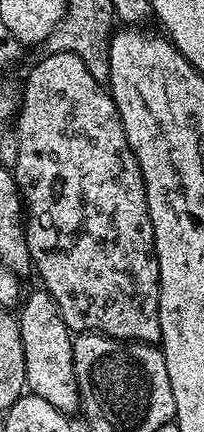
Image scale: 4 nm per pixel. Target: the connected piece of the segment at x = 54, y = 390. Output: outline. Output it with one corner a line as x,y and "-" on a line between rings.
37,286
32,293
23,297
18,308
22,346
26,358
26,388
31,395
46,398
65,414
76,414
80,408
82,389
76,383
76,363
72,361
73,333
64,325
60,308
47,288

